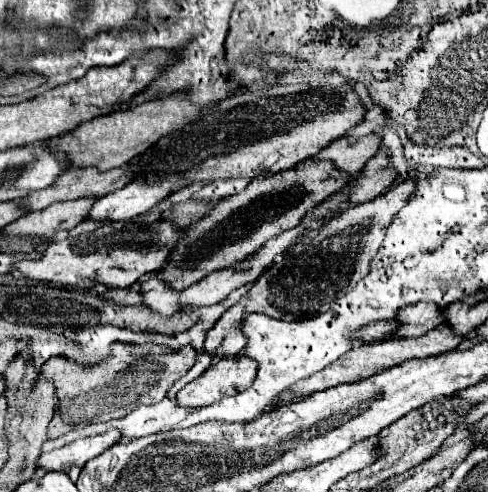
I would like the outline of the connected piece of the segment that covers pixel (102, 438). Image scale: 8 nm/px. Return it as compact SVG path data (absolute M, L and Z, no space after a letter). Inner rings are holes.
M106 431L102 435L92 435L92 437L72 441L60 449L42 453L38 459L38 465L48 471L68 471L72 465L84 467L86 461L98 457L102 451L118 443L120 437L122 437L120 431Z

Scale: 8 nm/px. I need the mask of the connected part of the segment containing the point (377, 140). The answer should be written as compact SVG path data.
M370 133L364 137L344 137L322 149L314 157L314 161L334 161L338 169L358 175L366 167L366 163L376 155L380 145L382 137L378 133Z

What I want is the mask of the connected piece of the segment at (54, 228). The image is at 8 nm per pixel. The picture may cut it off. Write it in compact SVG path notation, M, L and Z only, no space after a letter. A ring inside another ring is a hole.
M76 199L76 201L64 201L54 203L42 211L32 211L26 217L20 217L16 223L10 223L4 233L8 235L30 235L40 239L54 239L58 231L70 231L82 221L88 219L90 207L96 203L96 199Z

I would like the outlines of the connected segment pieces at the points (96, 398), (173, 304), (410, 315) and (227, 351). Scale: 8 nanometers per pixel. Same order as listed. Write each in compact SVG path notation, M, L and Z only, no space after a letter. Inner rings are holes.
M112 343L106 359L98 365L80 365L78 361L60 355L42 365L42 377L52 379L56 397L62 401L62 417L70 423L102 423L122 419L138 405L152 405L164 399L170 387L184 377L196 363L198 351L192 345L170 349L156 343Z
M150 275L150 279L140 283L142 287L142 295L144 295L144 305L148 305L152 311L160 313L160 315L174 315L178 311L182 311L182 303L178 303L178 295L180 291L172 289L162 275Z
M420 301L400 311L398 323L400 327L394 331L394 337L412 337L412 335L418 337L444 325L446 317L444 317L444 311L436 303Z
M222 315L214 325L216 335L206 337L206 353L216 353L218 357L240 353L246 347L246 337L242 335L244 317L246 315Z

